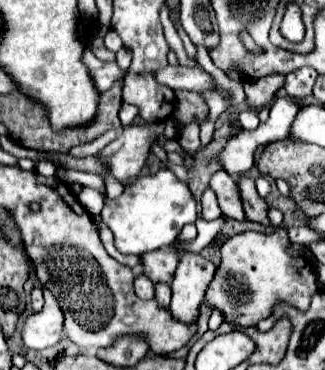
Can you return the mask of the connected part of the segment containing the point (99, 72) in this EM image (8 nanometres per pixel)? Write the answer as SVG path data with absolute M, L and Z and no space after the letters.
M90 48L84 50L84 56L82 56L82 62L86 62L86 68L90 68L90 76L94 80L94 86L104 92L108 90L114 80L122 80L124 78L124 72L118 68L116 62L102 62L98 60Z

